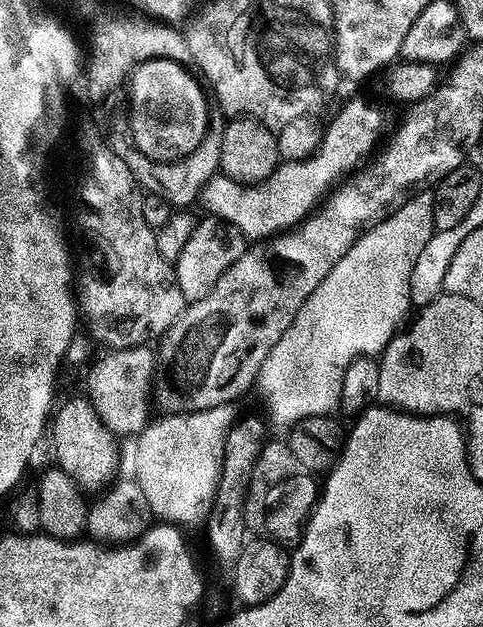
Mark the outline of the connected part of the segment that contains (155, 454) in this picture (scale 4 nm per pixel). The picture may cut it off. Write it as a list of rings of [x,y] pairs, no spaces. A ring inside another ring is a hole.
[[[205,409],[200,413],[178,413],[166,415],[163,421],[154,420],[137,434],[138,446],[134,449],[134,473],[132,480],[144,491],[148,499],[151,514],[159,522],[179,527],[186,525],[205,526],[210,519],[216,487],[222,474],[222,456],[224,455],[228,424],[215,410]]]

